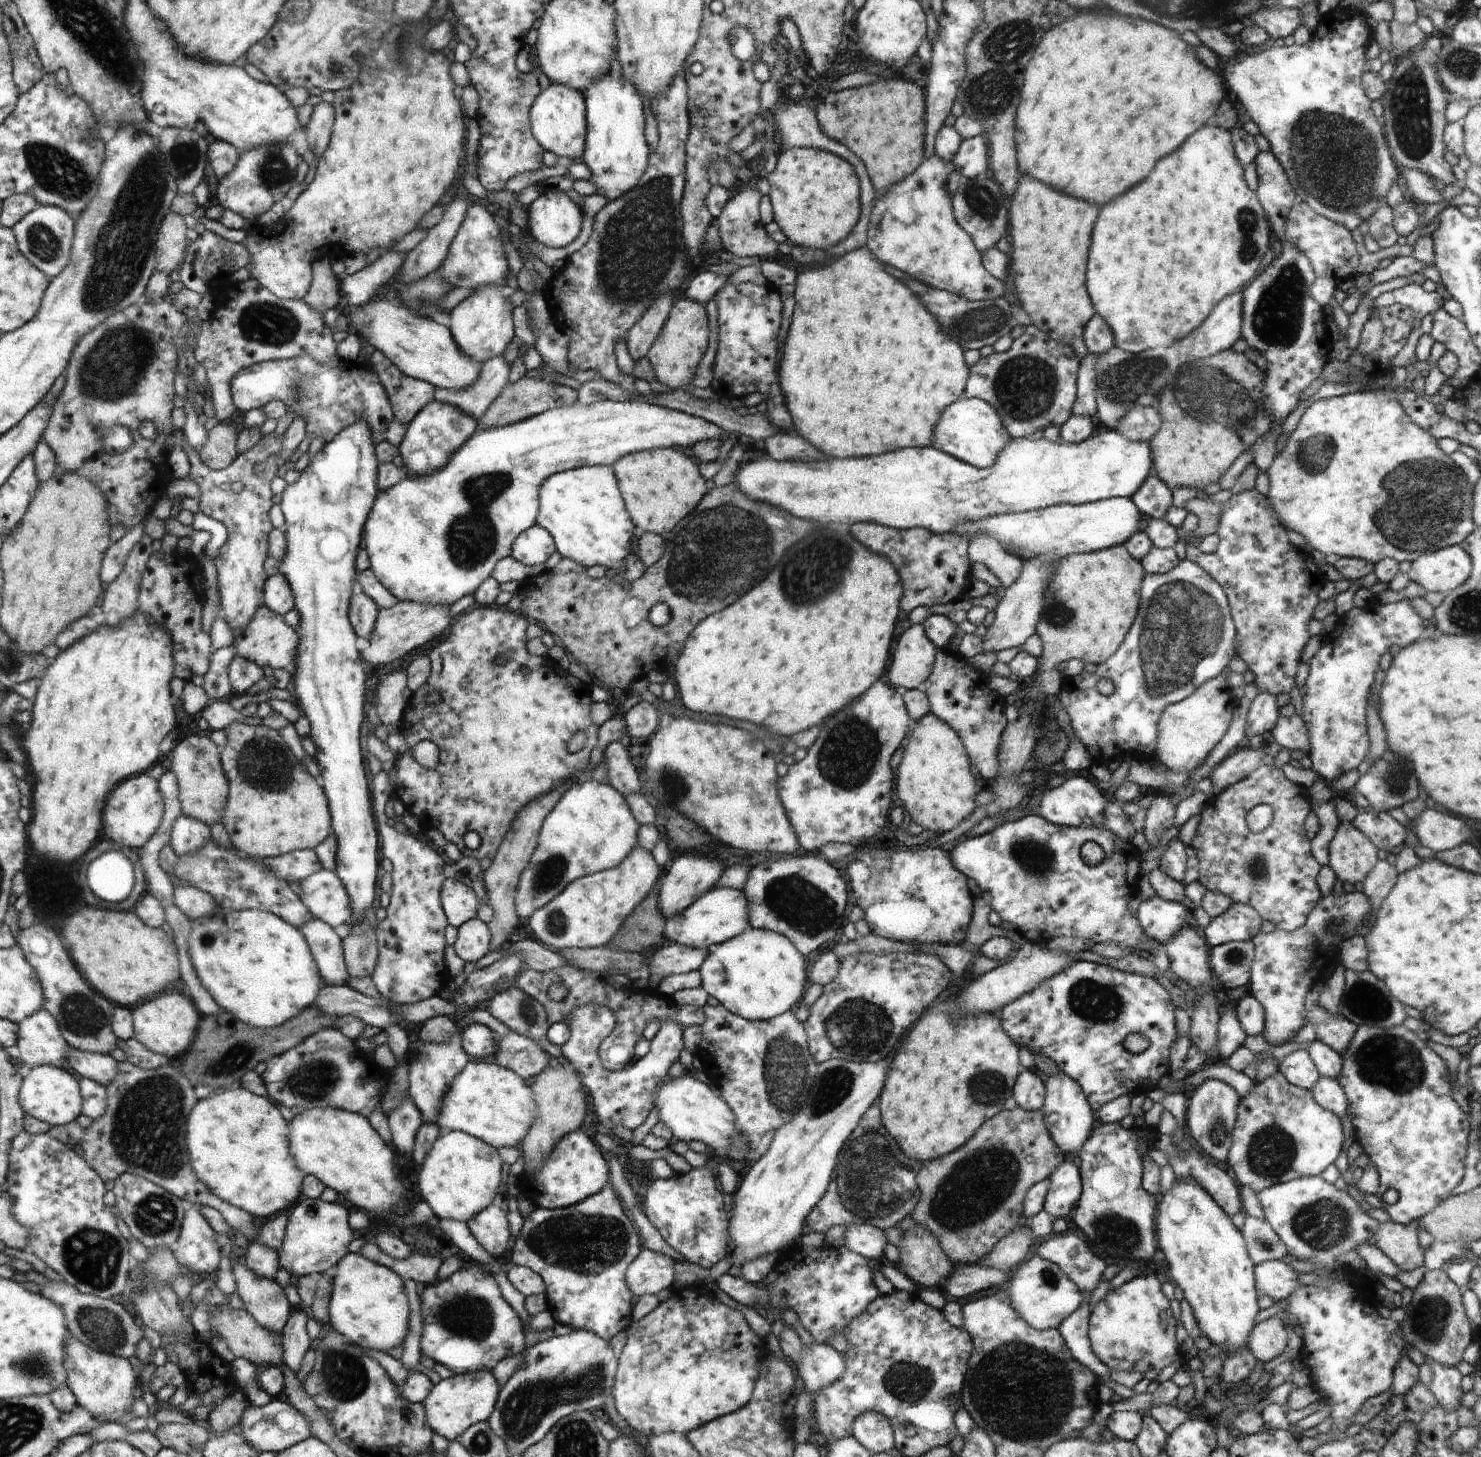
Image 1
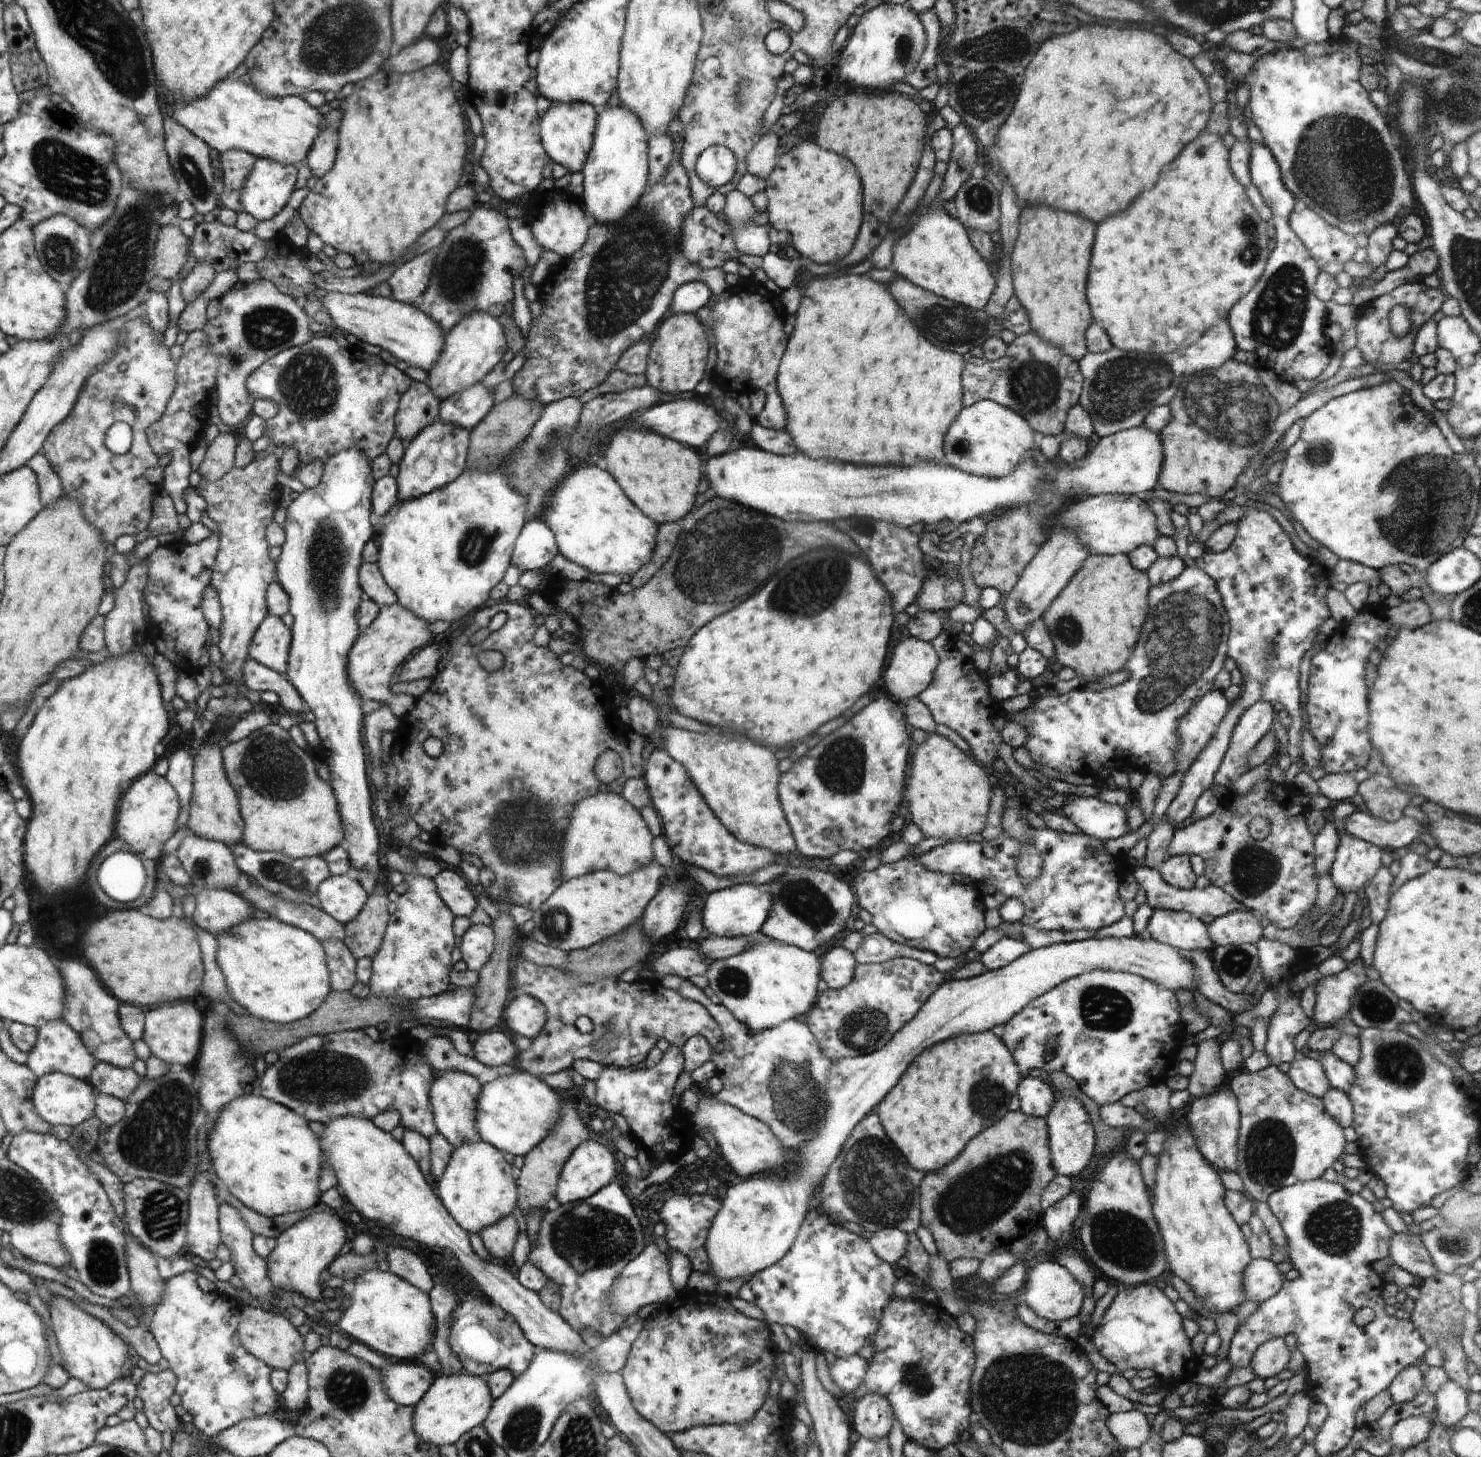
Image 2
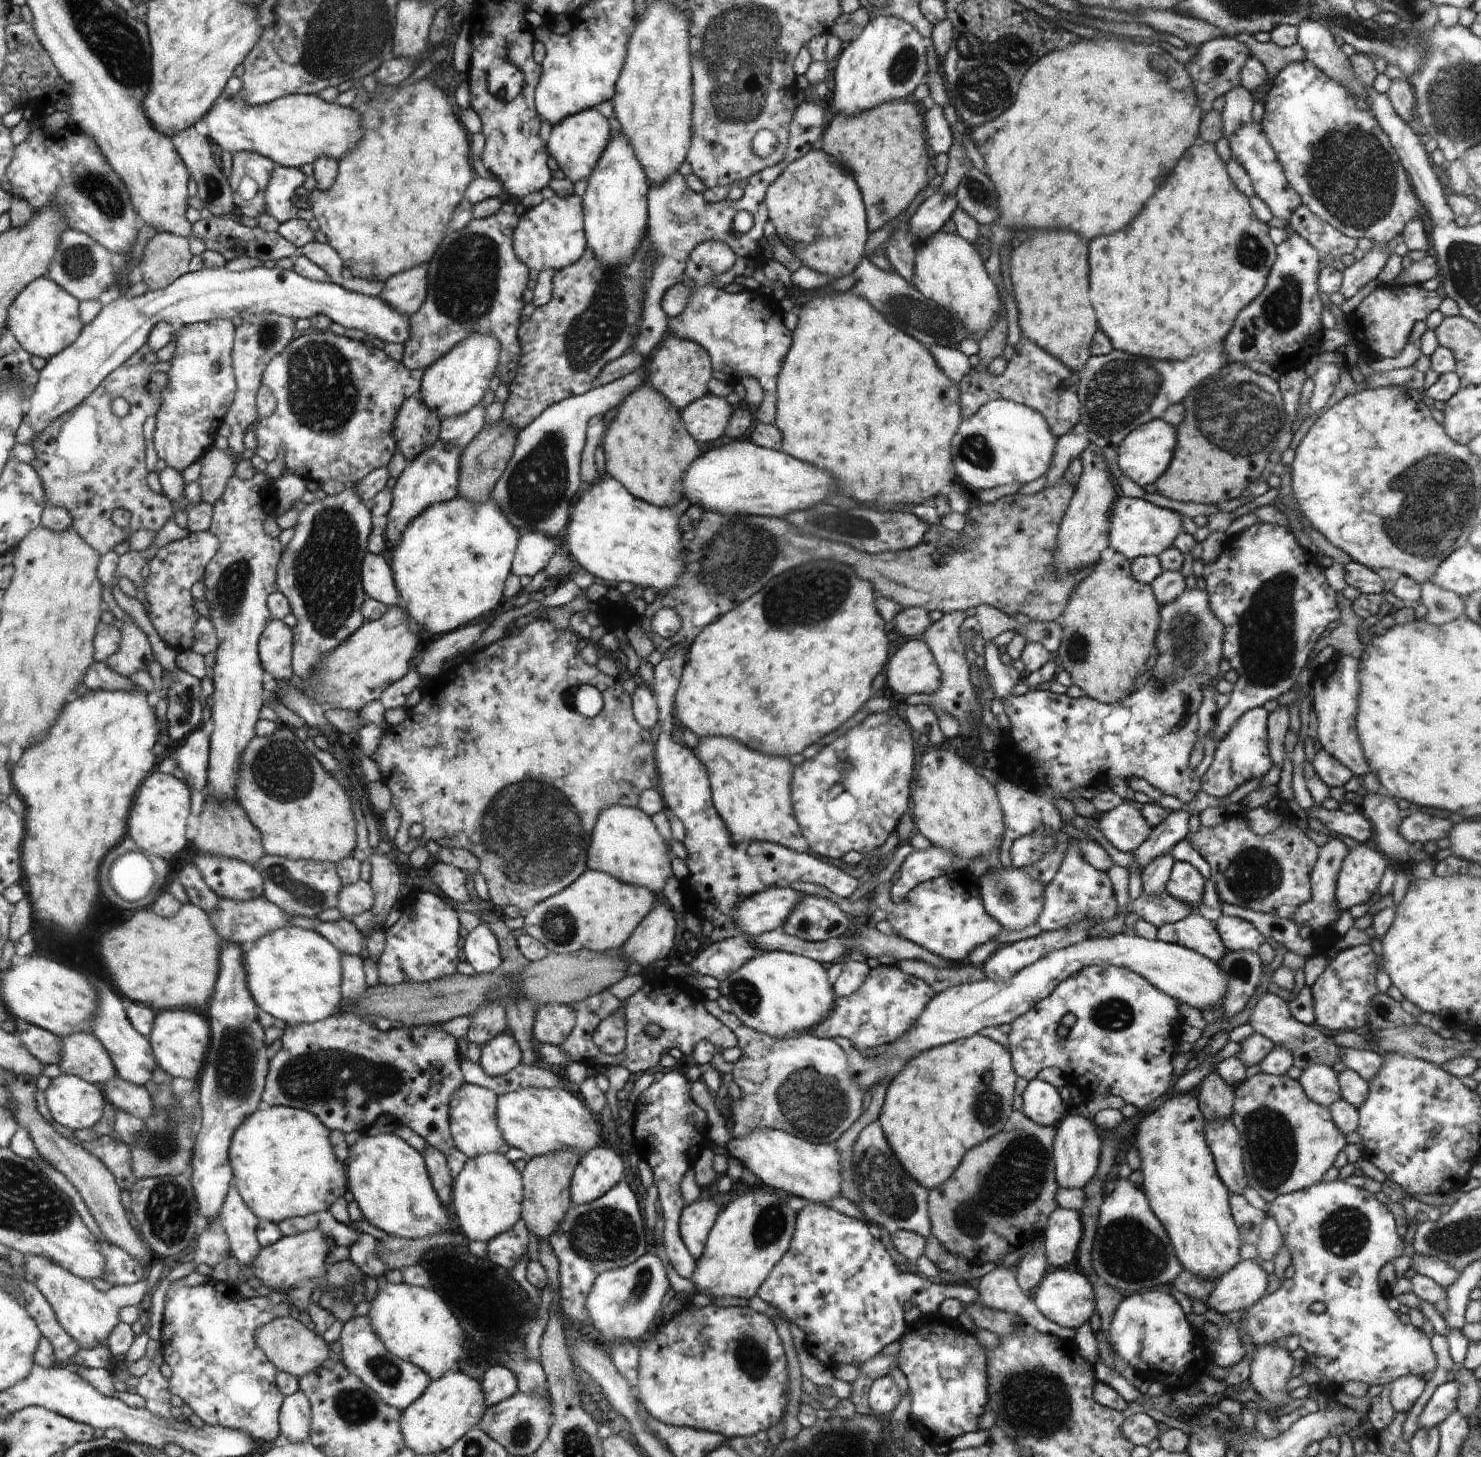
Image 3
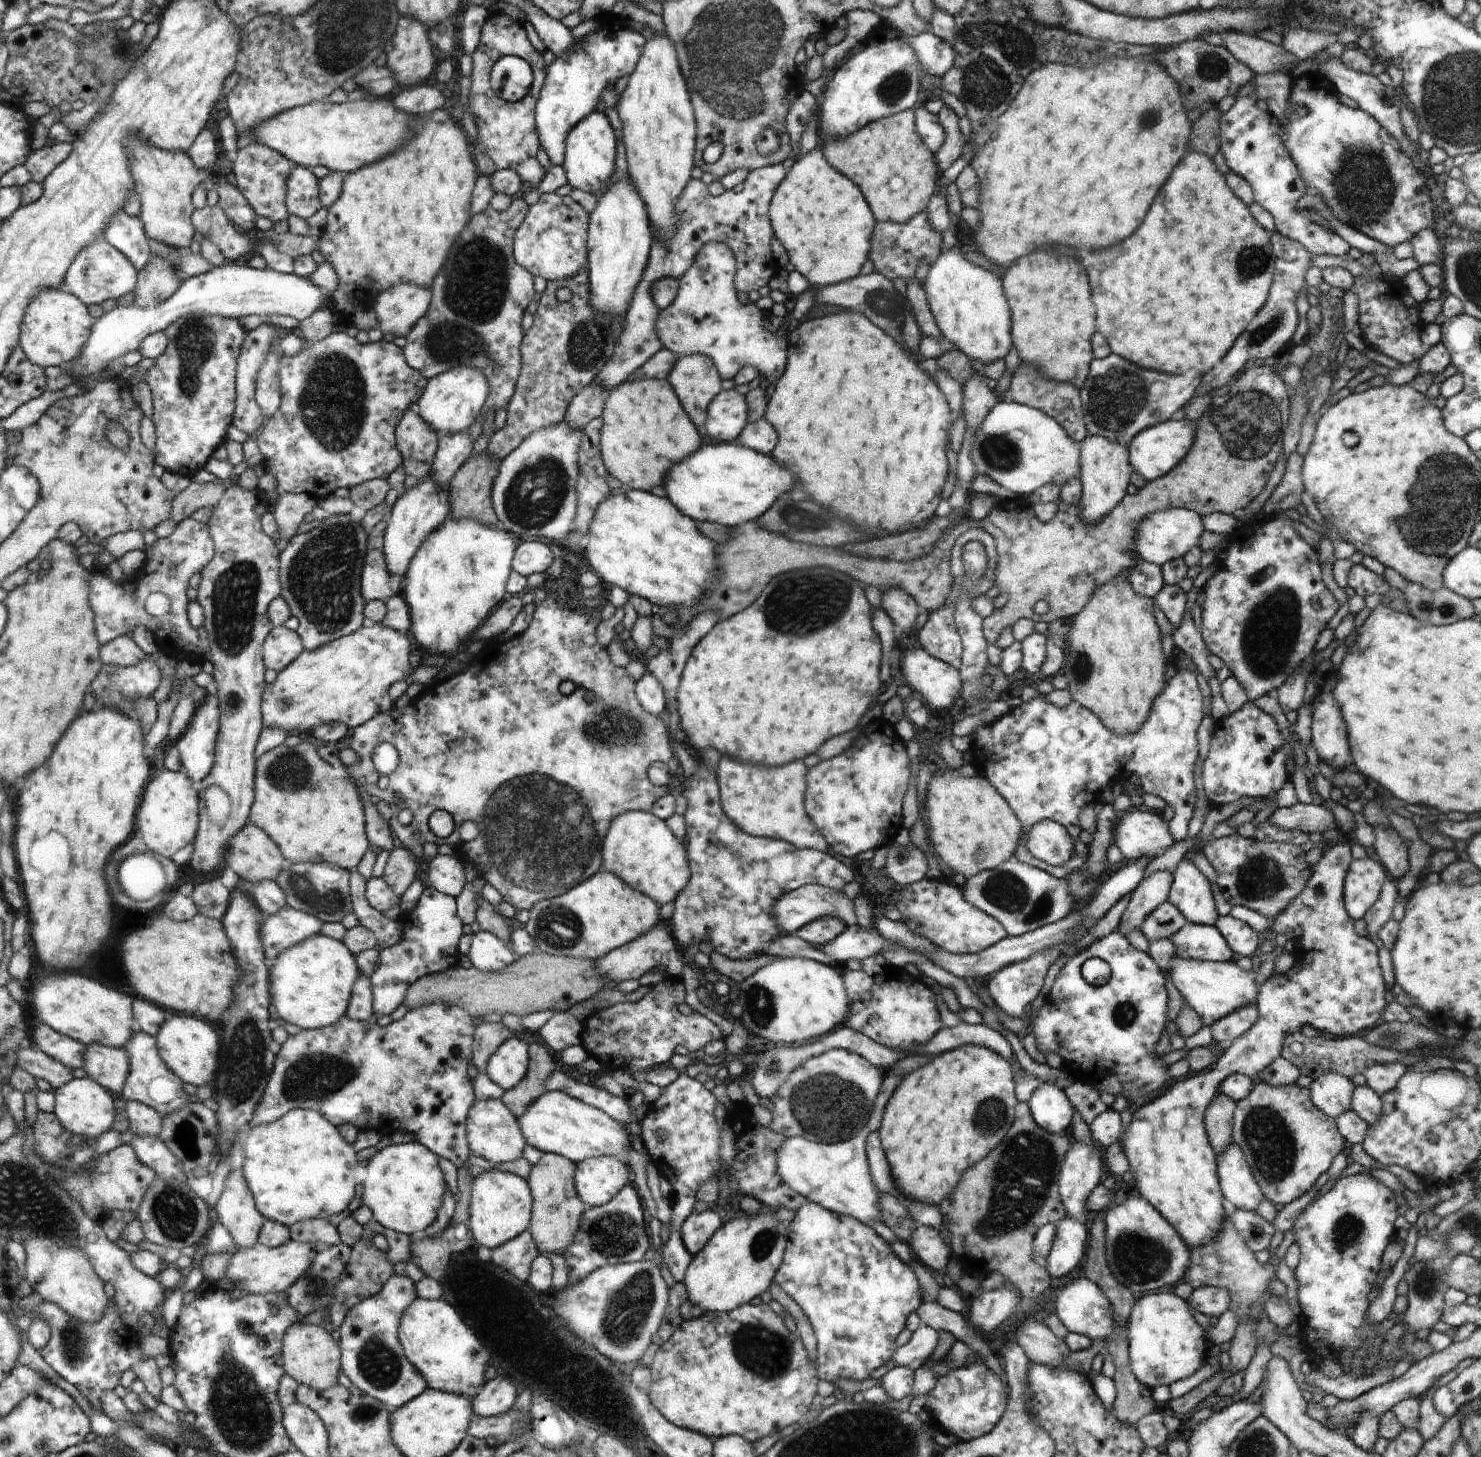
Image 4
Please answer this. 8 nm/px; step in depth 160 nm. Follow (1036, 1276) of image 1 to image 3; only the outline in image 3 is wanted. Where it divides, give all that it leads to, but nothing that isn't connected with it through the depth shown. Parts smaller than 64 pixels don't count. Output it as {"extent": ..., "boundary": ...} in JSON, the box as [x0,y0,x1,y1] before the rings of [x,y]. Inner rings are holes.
{"extent":[1031,1266,1096,1329],"boundary":[[[1067,1266],[1050,1268],[1032,1292],[1031,1297],[1042,1316],[1060,1327],[1078,1329],[1082,1324],[1090,1321],[1096,1310],[1095,1294],[1089,1279],[1078,1272],[1068,1270]]]}

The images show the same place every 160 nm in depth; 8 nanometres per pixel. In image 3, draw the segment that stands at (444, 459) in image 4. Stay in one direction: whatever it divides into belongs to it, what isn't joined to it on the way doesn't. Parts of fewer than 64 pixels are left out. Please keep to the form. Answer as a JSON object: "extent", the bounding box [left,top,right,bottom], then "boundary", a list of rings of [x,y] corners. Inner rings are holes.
{"extent":[440,404,486,450],"boundary":[[[481,404],[472,408],[469,412],[464,412],[464,416],[450,416],[444,418],[440,441],[446,444],[456,444],[463,450],[472,438],[477,436],[486,425],[486,410]]]}

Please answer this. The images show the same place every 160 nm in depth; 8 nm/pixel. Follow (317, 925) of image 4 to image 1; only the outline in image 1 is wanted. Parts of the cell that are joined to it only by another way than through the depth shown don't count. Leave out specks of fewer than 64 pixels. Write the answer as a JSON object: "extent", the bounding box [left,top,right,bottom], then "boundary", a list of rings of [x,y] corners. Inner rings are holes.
{"extent":[172,884,218,920],"boundary":[[[184,884],[173,889],[172,900],[174,900],[176,908],[190,920],[210,916],[218,907],[210,894],[198,890],[198,888]]]}

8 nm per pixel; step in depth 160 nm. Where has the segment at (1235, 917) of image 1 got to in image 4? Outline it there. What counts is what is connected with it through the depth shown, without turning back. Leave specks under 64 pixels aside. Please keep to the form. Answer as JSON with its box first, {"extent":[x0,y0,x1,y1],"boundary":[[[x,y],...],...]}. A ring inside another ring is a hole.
{"extent":[1215,916,1262,958],"boundary":[[[1219,916],[1215,926],[1234,956],[1252,958],[1262,944],[1262,936],[1254,932],[1248,924],[1232,916]]]}

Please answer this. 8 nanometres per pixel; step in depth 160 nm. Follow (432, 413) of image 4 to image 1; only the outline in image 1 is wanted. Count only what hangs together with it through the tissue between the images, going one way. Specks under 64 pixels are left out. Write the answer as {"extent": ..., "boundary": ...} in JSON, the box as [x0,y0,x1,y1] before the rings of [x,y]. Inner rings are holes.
{"extent":[448,284,515,365],"boundary":[[[494,284],[472,288],[472,294],[460,304],[456,304],[449,313],[448,328],[458,342],[459,348],[479,361],[480,365],[494,356],[503,355],[506,346],[514,338],[515,308],[504,294],[505,289]]]}

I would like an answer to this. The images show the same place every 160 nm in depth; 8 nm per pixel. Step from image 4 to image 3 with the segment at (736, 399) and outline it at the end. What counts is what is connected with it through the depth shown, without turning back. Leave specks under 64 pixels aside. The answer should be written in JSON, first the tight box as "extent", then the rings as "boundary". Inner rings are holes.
{"extent":[679,394,734,444],"boundary":[[[710,394],[679,411],[687,432],[695,440],[708,444],[723,437],[734,414],[734,406],[730,405],[725,398]]]}

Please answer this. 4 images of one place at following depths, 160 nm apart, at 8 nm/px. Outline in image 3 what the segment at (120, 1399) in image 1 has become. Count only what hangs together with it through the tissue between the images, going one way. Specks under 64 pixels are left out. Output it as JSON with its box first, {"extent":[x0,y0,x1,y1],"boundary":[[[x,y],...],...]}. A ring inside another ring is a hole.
{"extent":[24,1254,148,1349],"boundary":[[[27,1254],[24,1256],[24,1262],[27,1264],[27,1281],[33,1283],[46,1296],[52,1308],[56,1310],[60,1324],[72,1334],[80,1349],[93,1349],[105,1344],[111,1332],[120,1323],[120,1310],[125,1306],[139,1308],[148,1288],[142,1280],[136,1284],[112,1287],[108,1292],[100,1292],[88,1280],[62,1268],[55,1261],[46,1260],[44,1256]]]}

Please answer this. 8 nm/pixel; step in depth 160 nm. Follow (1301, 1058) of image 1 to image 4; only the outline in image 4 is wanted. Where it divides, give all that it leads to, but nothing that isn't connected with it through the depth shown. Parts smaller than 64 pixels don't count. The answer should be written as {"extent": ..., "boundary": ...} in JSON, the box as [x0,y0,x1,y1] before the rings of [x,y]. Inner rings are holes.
{"extent":[1308,1072,1354,1120],"boundary":[[[1326,1072],[1314,1079],[1308,1090],[1314,1106],[1334,1120],[1351,1109],[1354,1084],[1342,1074]]]}

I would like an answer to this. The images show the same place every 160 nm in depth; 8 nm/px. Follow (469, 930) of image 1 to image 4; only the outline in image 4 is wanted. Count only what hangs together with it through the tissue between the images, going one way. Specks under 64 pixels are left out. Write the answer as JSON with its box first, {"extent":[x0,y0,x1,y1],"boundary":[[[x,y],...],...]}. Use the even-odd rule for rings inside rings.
{"extent":[467,933,519,971],"boundary":[[[472,933],[472,944],[467,953],[472,967],[480,971],[500,971],[511,966],[519,957],[494,933]]]}

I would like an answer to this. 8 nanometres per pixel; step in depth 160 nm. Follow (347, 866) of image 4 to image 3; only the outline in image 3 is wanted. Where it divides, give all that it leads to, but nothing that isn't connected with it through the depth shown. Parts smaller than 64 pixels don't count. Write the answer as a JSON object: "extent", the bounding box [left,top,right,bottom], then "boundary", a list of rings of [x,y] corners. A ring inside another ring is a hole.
{"extent":[235,725,356,864],"boundary":[[[279,725],[275,734],[248,744],[239,767],[235,799],[262,834],[267,855],[289,860],[327,861],[338,864],[356,848],[356,822],[346,790],[326,772],[306,746]]]}

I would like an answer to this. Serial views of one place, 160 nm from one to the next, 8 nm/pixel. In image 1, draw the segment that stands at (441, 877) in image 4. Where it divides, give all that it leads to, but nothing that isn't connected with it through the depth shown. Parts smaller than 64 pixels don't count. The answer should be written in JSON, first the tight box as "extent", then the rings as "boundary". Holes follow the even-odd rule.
{"extent":[442,877,480,929],"boundary":[[[447,877],[442,888],[442,906],[448,921],[458,929],[470,918],[477,918],[476,910],[480,902],[470,885]]]}

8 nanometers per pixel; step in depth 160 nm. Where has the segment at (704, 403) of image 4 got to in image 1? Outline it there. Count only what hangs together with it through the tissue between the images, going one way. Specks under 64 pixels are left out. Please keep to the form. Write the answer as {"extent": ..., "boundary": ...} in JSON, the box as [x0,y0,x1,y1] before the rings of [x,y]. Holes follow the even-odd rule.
{"extent":[647,297,708,389],"boundary":[[[690,297],[676,301],[668,316],[666,326],[660,332],[659,339],[648,352],[647,358],[655,370],[655,378],[670,389],[680,389],[690,385],[690,380],[698,368],[700,358],[708,348],[708,316],[699,301]]]}

